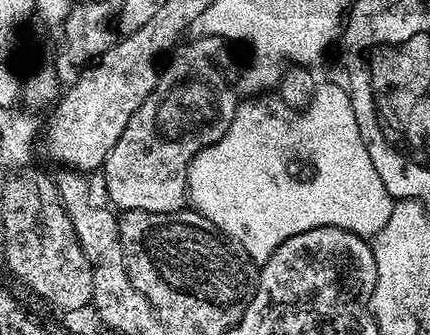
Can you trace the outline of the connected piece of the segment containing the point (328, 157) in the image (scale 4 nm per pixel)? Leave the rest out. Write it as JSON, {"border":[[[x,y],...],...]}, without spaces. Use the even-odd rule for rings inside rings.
{"border":[[[334,83],[315,86],[309,105],[301,109],[289,107],[277,94],[239,102],[232,125],[212,145],[208,145],[190,163],[186,174],[188,203],[200,212],[231,243],[239,243],[261,265],[288,237],[296,237],[308,229],[339,227],[354,235],[373,237],[388,225],[395,205],[394,196],[384,189],[372,157],[360,137],[350,92]]]}

